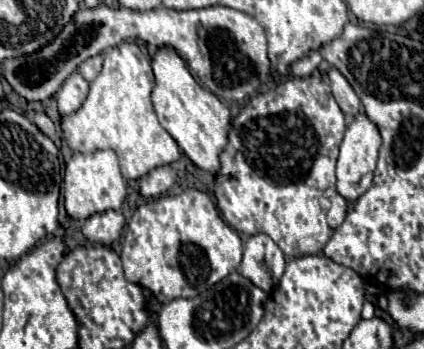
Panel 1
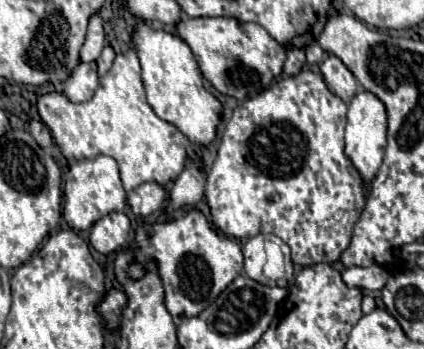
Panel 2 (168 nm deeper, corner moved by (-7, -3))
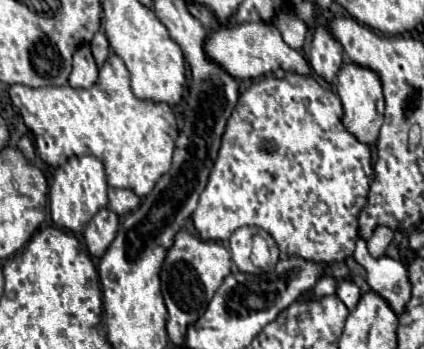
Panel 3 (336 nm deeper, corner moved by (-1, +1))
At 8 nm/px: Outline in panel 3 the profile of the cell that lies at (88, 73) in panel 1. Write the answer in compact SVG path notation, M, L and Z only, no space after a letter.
M97 32L91 40L91 52L93 52L93 58L97 60L97 66L103 66L103 62L107 60L107 56L111 54L111 48L109 48L109 42L107 42L107 36L103 32Z

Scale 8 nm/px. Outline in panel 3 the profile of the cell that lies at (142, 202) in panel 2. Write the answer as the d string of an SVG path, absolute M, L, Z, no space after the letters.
M109 188L107 190L107 198L109 198L109 208L117 214L117 216L125 216L129 212L133 212L139 206L139 198L129 192L129 190L115 190Z

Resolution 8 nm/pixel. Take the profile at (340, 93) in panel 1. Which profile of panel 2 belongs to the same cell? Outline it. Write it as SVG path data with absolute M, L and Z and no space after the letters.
M327 56L321 64L321 72L329 90L335 92L343 102L351 102L351 98L359 92L359 84L355 76L337 56Z

